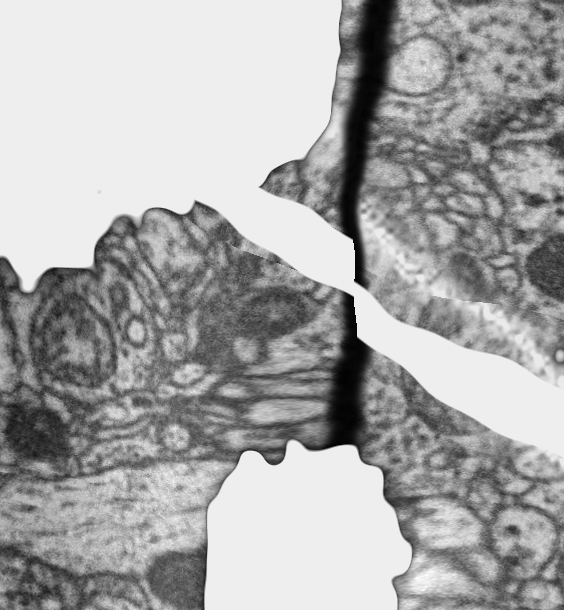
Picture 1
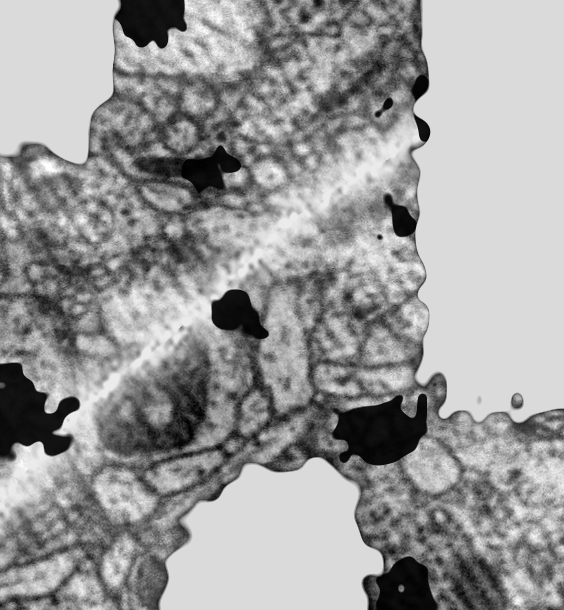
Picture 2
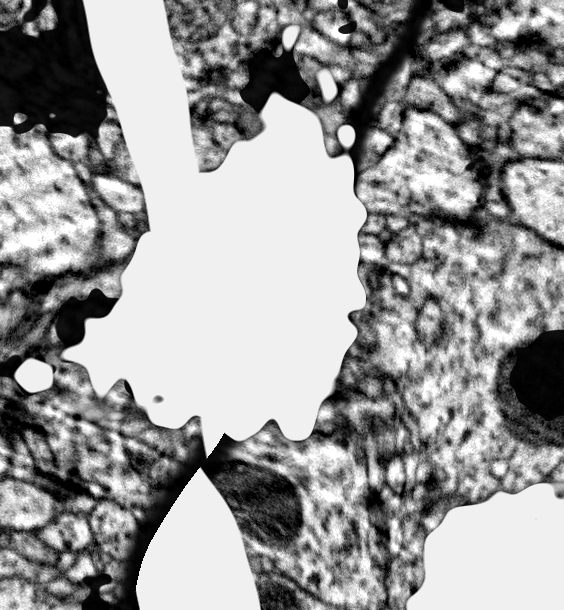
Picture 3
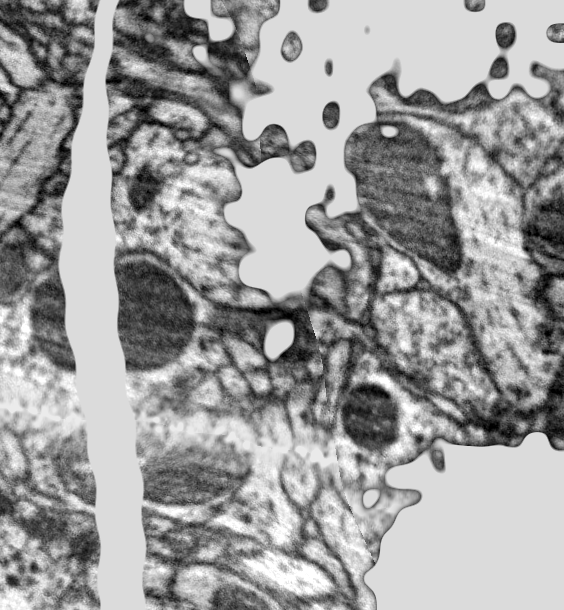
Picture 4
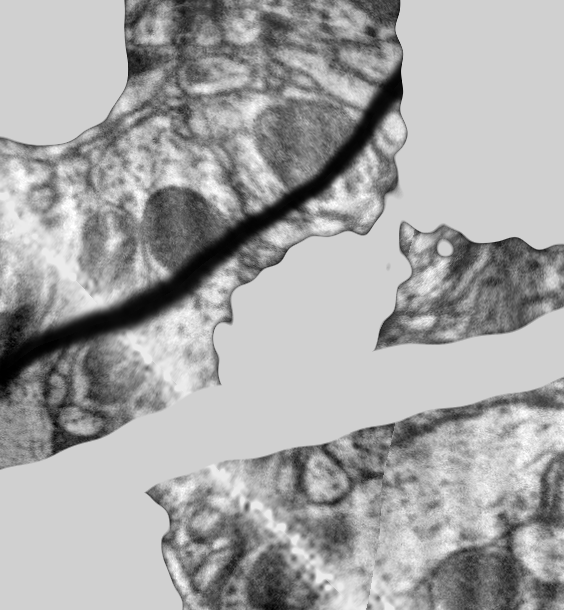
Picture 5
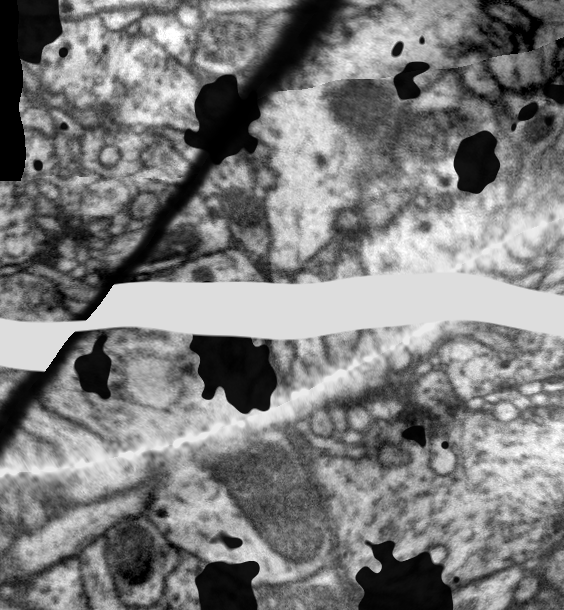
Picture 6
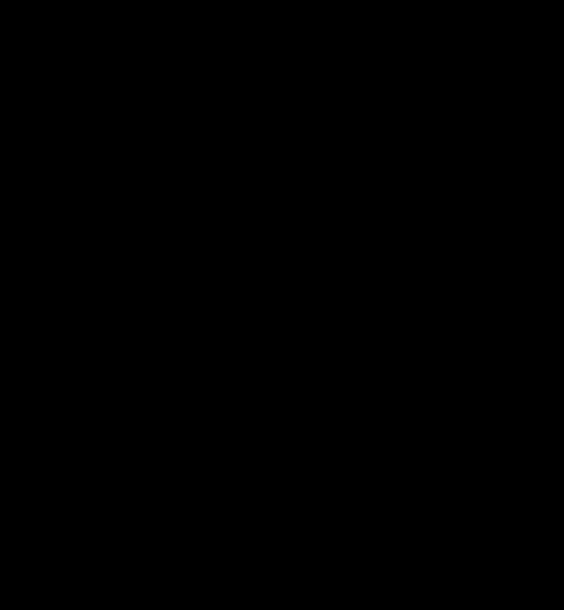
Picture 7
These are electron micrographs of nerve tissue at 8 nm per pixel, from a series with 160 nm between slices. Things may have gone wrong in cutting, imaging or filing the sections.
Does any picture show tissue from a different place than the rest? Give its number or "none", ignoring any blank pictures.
none

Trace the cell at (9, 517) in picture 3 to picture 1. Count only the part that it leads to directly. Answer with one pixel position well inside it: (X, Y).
(524, 536)

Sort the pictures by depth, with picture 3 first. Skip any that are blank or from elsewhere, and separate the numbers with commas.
3, 1, 2, 6, 4, 5

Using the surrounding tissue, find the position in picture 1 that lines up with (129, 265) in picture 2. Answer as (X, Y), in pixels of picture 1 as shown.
(156, 288)

